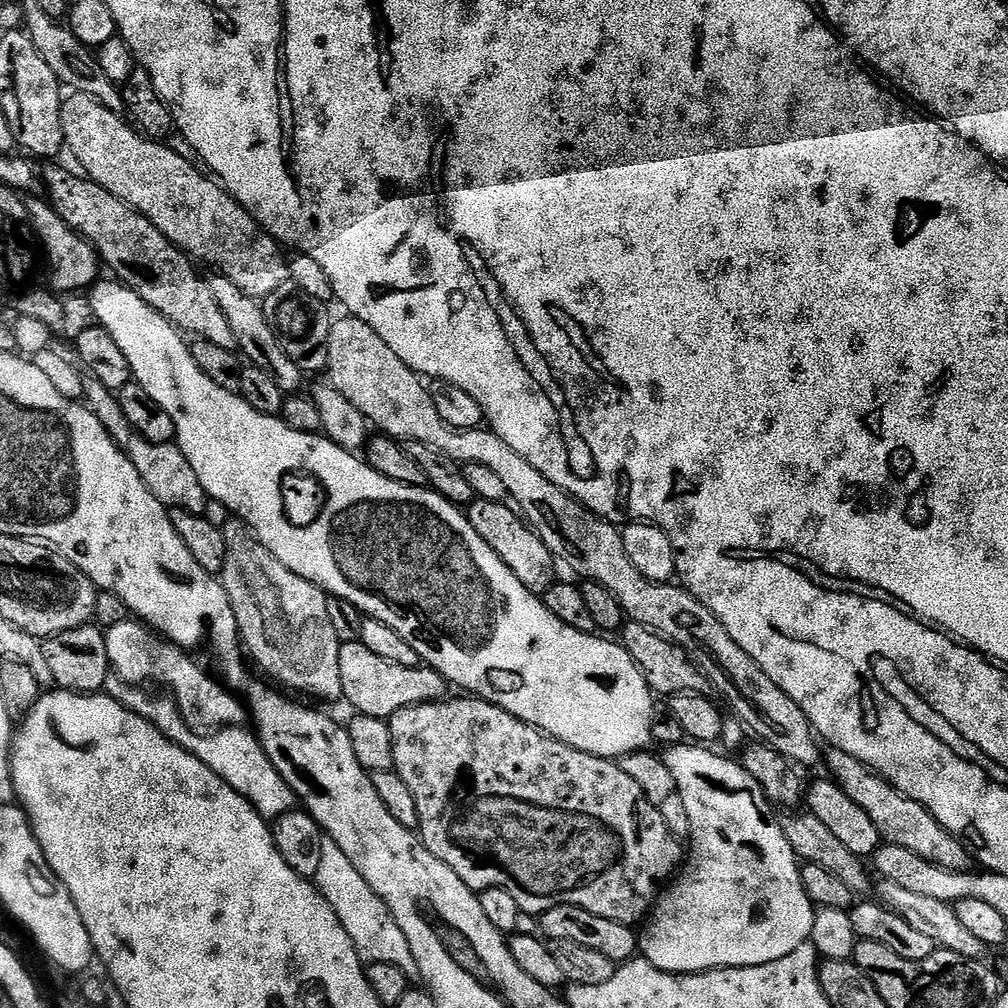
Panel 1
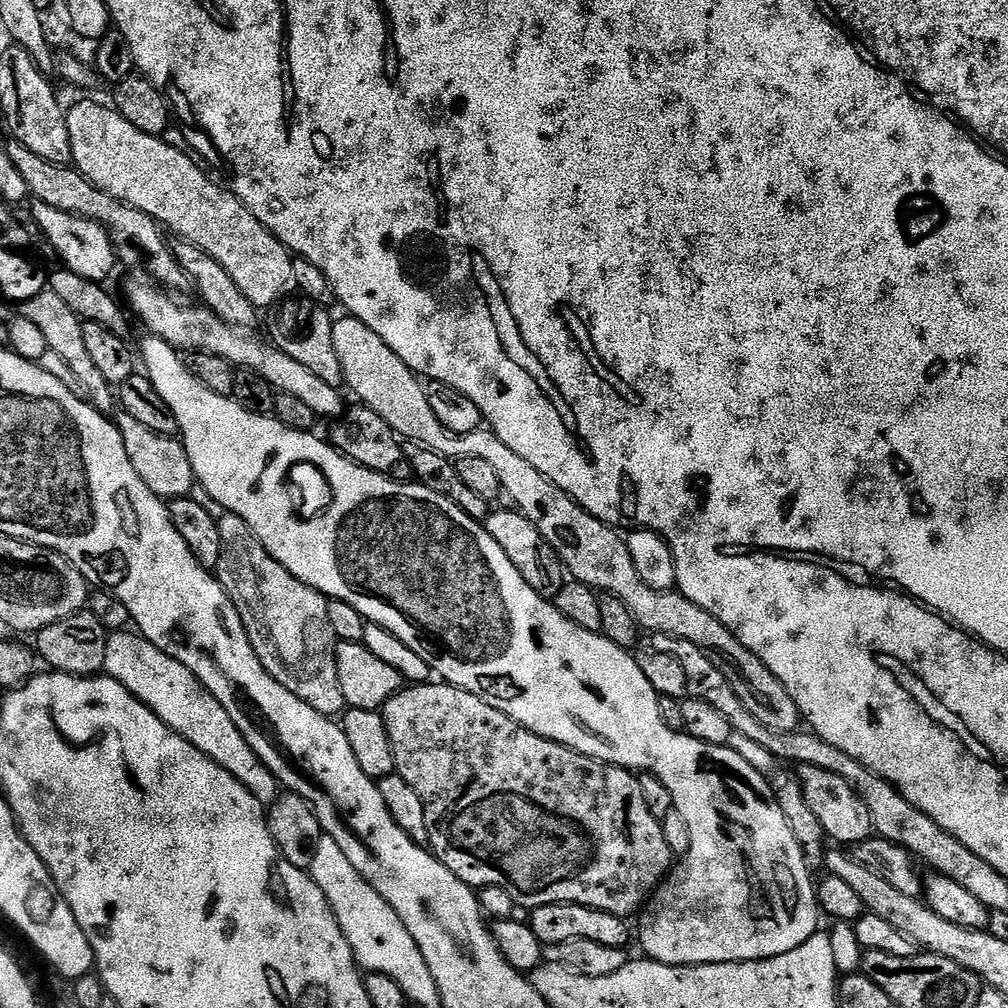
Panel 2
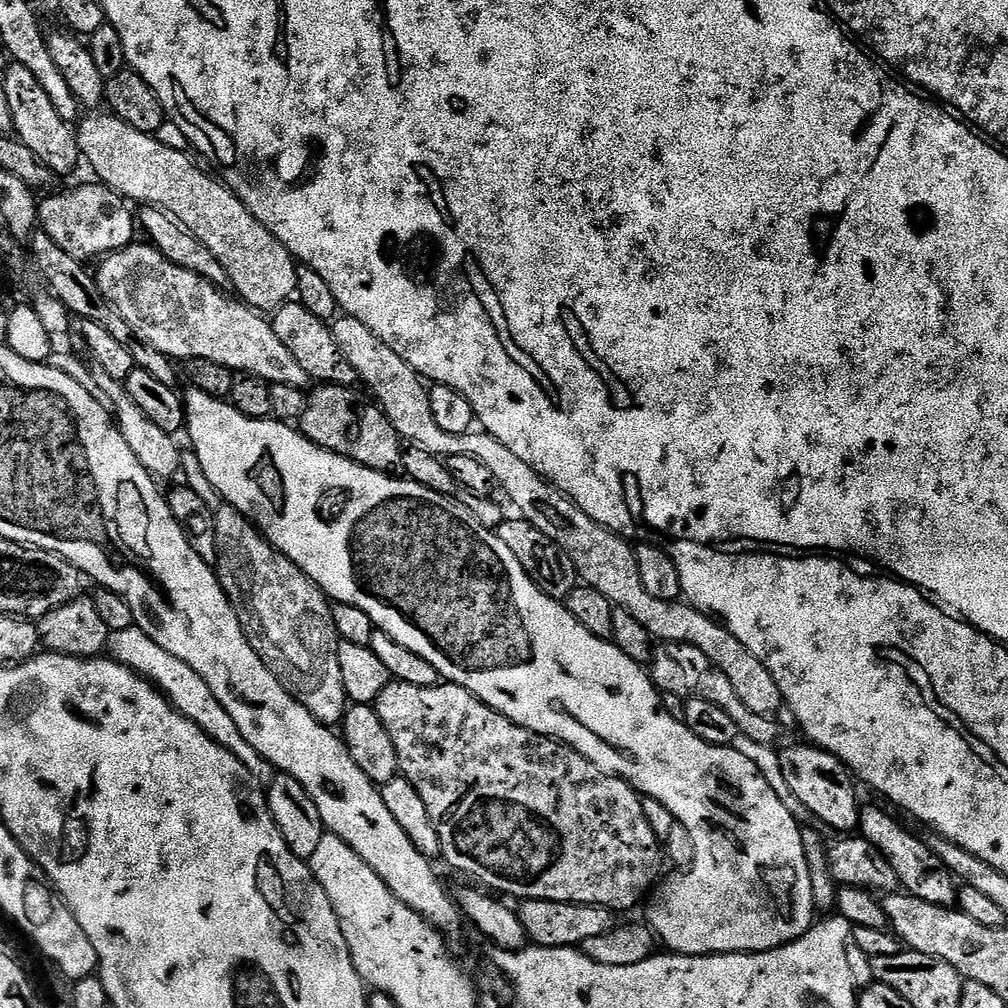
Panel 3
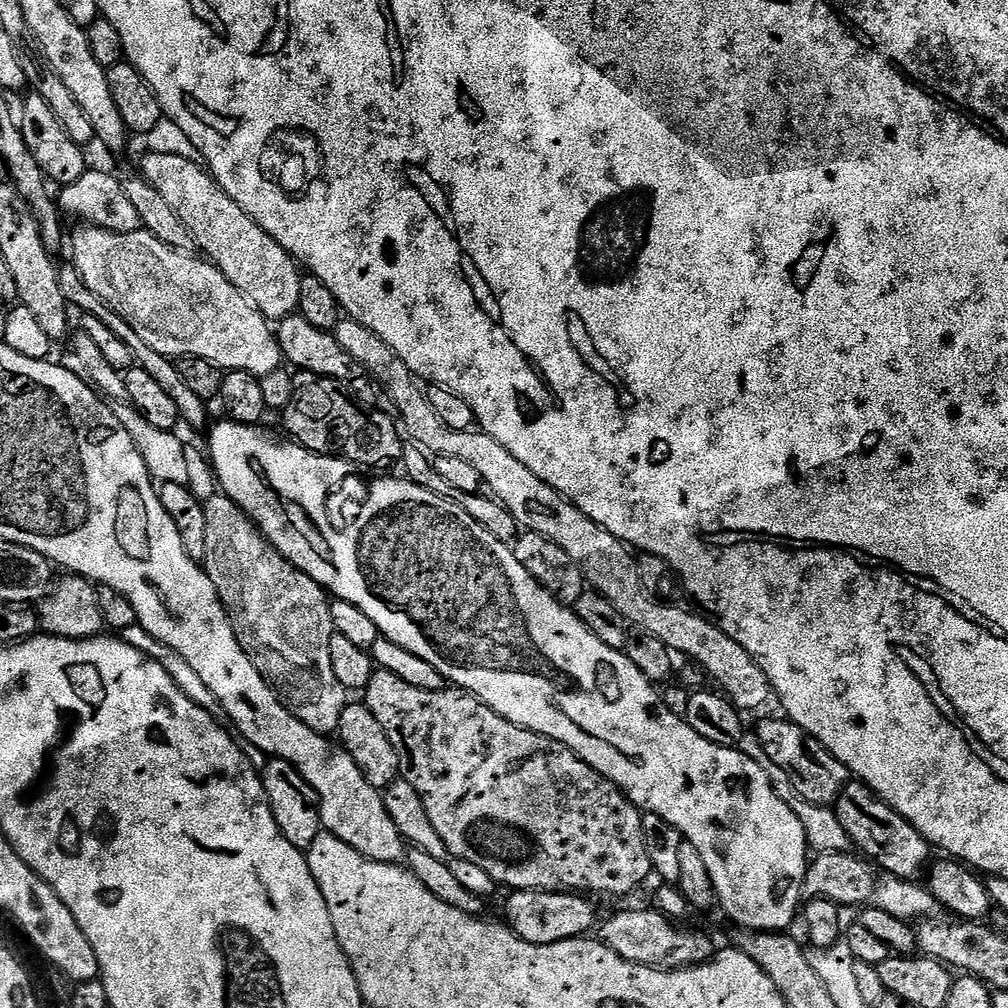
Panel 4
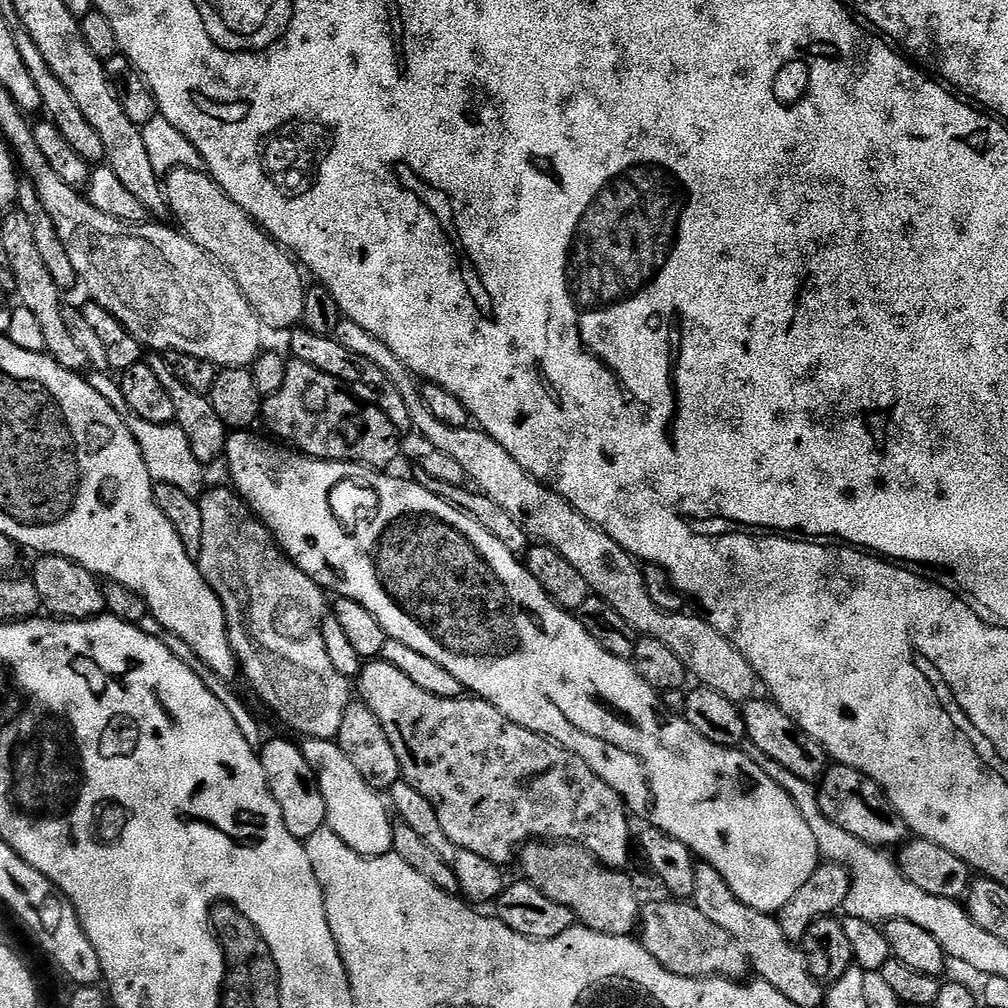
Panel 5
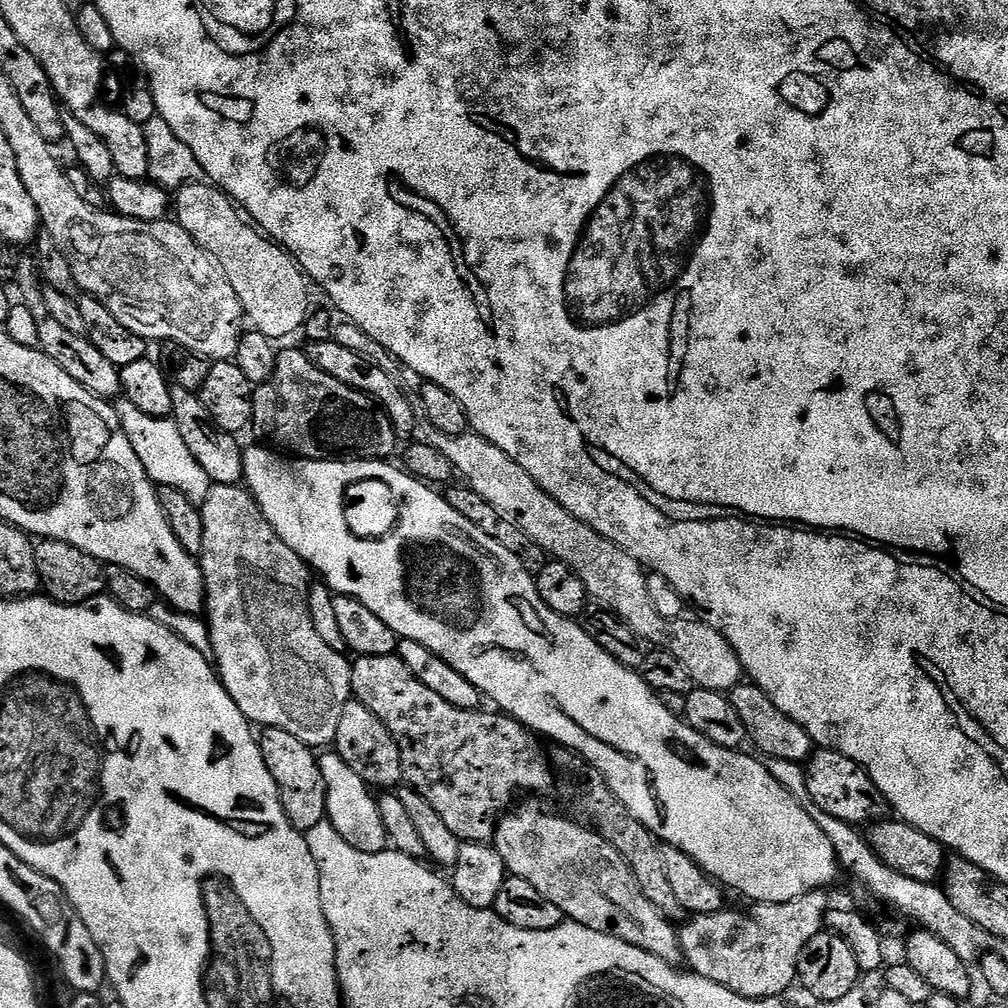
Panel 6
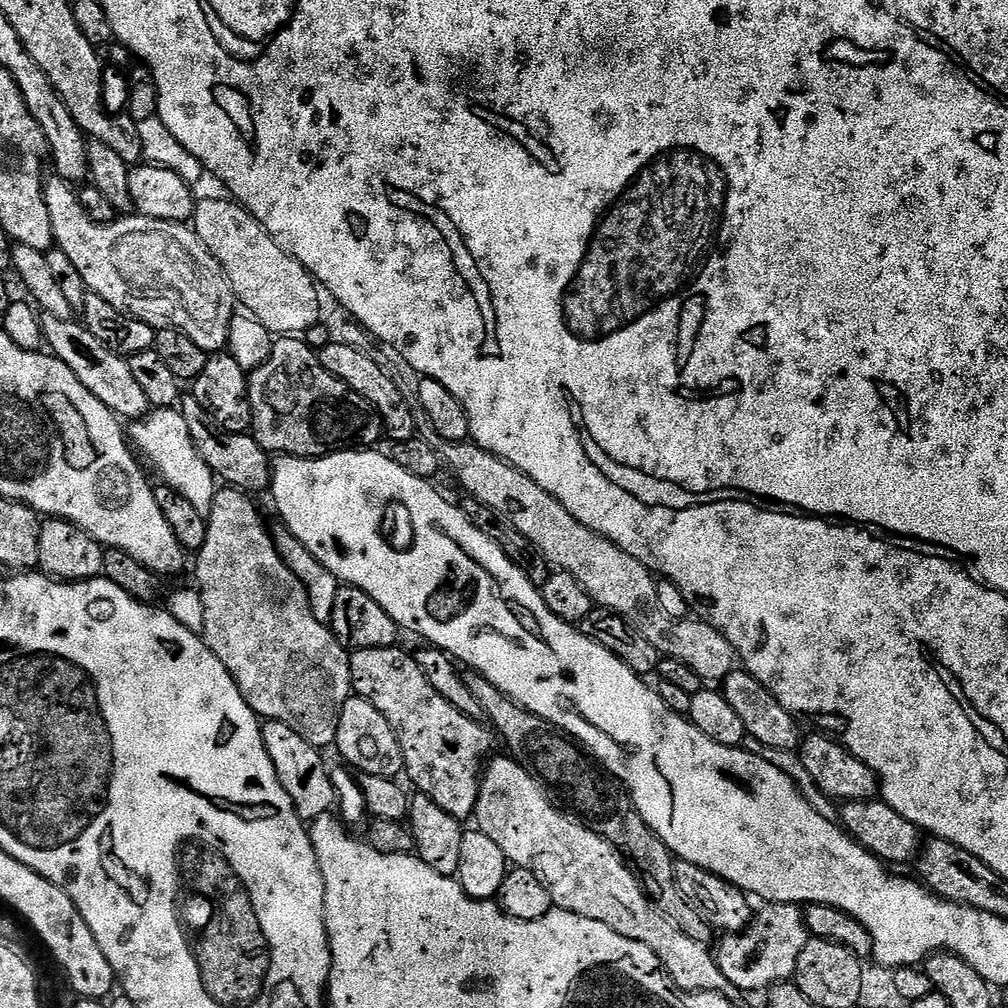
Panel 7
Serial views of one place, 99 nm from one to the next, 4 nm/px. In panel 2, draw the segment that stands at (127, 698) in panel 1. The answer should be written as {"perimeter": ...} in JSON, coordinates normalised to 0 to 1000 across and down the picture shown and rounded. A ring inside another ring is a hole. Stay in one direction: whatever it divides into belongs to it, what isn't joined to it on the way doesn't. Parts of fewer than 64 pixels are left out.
{"perimeter":[[[124,625],[108,630],[103,667],[109,674],[125,681],[125,685],[129,685],[129,688],[133,688],[133,692],[140,694],[146,702],[153,704],[153,708],[157,708],[157,712],[161,712],[169,724],[185,732],[185,736],[196,740],[200,748],[232,768],[232,772],[236,772],[236,776],[240,776],[248,788],[260,796],[274,793],[276,778],[271,773],[270,765],[255,752],[254,745],[246,739],[236,720],[232,720],[232,712],[224,708],[220,696],[216,696],[216,692],[212,692],[212,688],[208,688],[202,678],[188,663],[181,661],[181,657],[157,645],[157,641],[143,631]]]}

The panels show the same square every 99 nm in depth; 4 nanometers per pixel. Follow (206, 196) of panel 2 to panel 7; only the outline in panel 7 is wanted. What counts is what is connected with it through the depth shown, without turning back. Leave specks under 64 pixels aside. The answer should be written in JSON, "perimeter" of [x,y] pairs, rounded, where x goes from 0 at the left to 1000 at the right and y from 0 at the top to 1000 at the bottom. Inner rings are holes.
{"perimeter":[[[226,196],[221,197],[199,197],[191,210],[190,227],[196,232],[197,238],[208,248],[208,252],[212,252],[223,276],[226,277],[230,293],[236,299],[237,305],[239,302],[242,305],[239,307],[245,313],[260,319],[260,323],[264,323],[264,327],[268,327],[271,331],[300,331],[308,323],[318,320],[318,291],[310,273],[291,254],[281,250],[276,240],[268,236],[268,232],[247,210],[233,199]]]}

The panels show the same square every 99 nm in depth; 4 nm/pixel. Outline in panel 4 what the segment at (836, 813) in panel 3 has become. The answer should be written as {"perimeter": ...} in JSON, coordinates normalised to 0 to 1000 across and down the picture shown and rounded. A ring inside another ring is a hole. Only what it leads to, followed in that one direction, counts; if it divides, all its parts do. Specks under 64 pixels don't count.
{"perimeter":[[[781,712],[773,713],[758,714],[748,722],[748,727],[756,738],[756,743],[760,744],[761,751],[768,756],[769,760],[780,764],[800,796],[818,800],[828,799],[835,784],[843,776],[841,762],[835,756],[831,756],[831,752],[827,752],[827,748],[823,748],[823,744],[819,744],[815,736],[801,730],[788,715]]]}

